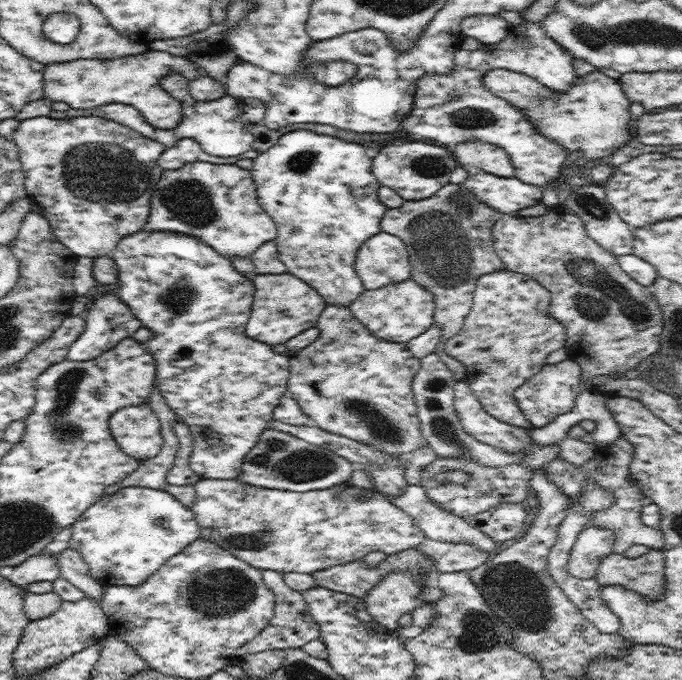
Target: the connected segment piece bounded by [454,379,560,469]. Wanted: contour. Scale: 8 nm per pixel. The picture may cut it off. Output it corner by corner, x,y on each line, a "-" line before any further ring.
464,379
457,380
454,388
454,406
457,416
460,419
464,430
470,436
476,438
477,441
495,446
498,450
504,450
504,454
516,454
516,452
522,452
522,454
524,454
522,464
532,469
538,469
539,467
548,465
550,461
555,460
560,456
558,447
554,444
553,446
537,446
532,440
530,429
512,426
511,424
502,422
500,419
494,418
494,416
488,414
488,411
484,410
481,402
476,398
476,395
472,392
469,384

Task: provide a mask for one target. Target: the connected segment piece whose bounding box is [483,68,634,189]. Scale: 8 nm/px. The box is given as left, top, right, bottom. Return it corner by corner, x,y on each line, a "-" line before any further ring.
595,68
584,76
577,76
571,89
565,93
557,93
528,75
506,69
488,71
483,81
487,89
496,96
508,100
508,103
524,111
524,115
540,134
563,146
570,153
574,150
582,152
583,156
578,162
580,168
567,180
570,189
578,188
586,182
583,174
585,167
592,165
594,160
610,156
634,136
629,131
632,103
623,92
620,81
610,78
599,69

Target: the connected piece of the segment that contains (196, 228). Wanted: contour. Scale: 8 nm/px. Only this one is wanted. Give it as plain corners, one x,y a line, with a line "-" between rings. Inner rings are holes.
204,161
191,162
176,170
163,171
151,194
150,214
145,228
192,235
226,258
249,257
265,242
277,237
277,226
273,218
258,202
257,186
251,171
237,164
212,164

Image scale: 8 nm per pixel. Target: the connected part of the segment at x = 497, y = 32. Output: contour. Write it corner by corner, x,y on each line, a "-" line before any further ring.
499,15
466,17
461,24
461,34
478,40
482,45
498,45
508,36
510,24

